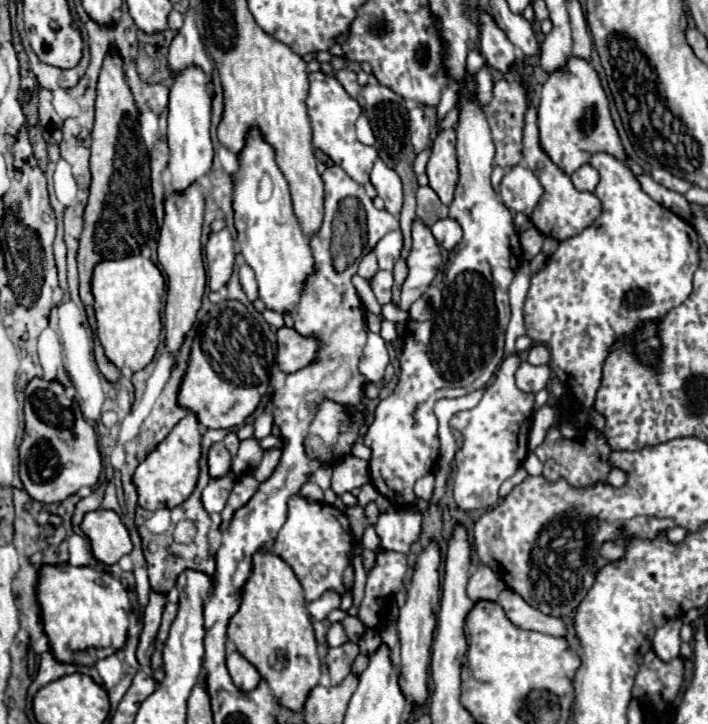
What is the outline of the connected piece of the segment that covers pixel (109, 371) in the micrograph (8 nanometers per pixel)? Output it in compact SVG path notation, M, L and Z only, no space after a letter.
M95 339L95 359L97 359L97 365L99 365L99 371L103 373L103 377L107 379L107 381L111 381L111 383L115 383L115 381L119 381L119 377L121 377L121 373L119 373L119 369L105 357L105 353L103 353L103 347L101 347L101 343Z

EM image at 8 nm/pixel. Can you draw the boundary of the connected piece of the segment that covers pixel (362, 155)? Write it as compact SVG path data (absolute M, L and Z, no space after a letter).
M321 71L309 73L309 83L311 87L309 87L309 97L307 97L307 109L309 109L309 117L313 125L313 145L321 149L325 155L329 155L333 163L343 167L345 173L353 181L365 185L369 181L369 169L373 167L373 161L377 159L377 151L375 147L367 147L357 141L355 121L361 115L361 107L357 99L353 99L335 77L325 75Z

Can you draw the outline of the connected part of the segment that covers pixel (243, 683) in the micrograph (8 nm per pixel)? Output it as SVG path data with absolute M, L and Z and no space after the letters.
M237 651L227 653L225 663L235 687L239 687L241 691L253 691L259 685L261 675L257 673L255 665L251 665L249 661L245 661L245 657L241 657L241 653Z

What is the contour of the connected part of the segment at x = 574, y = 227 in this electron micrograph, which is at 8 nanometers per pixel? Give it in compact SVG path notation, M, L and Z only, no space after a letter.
M529 105L529 111L525 117L525 131L523 131L523 159L525 159L527 167L535 173L535 177L541 181L541 187L543 187L543 195L531 213L531 221L543 235L553 237L557 241L563 241L563 239L579 235L583 229L587 229L601 215L601 201L593 193L577 191L573 187L569 175L561 173L561 169L557 169L557 165L553 165L553 161L549 161L549 157L545 155L545 151L539 145L537 113L535 111L537 109L533 105Z

